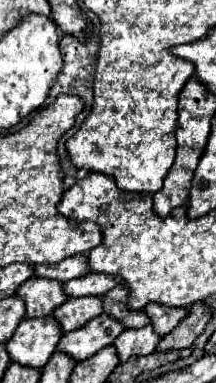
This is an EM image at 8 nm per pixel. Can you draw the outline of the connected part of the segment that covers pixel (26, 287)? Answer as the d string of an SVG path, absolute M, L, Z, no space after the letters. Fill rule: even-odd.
M36 276L26 280L16 290L16 296L20 296L26 304L26 318L46 318L54 312L54 308L58 308L66 300L62 284Z

